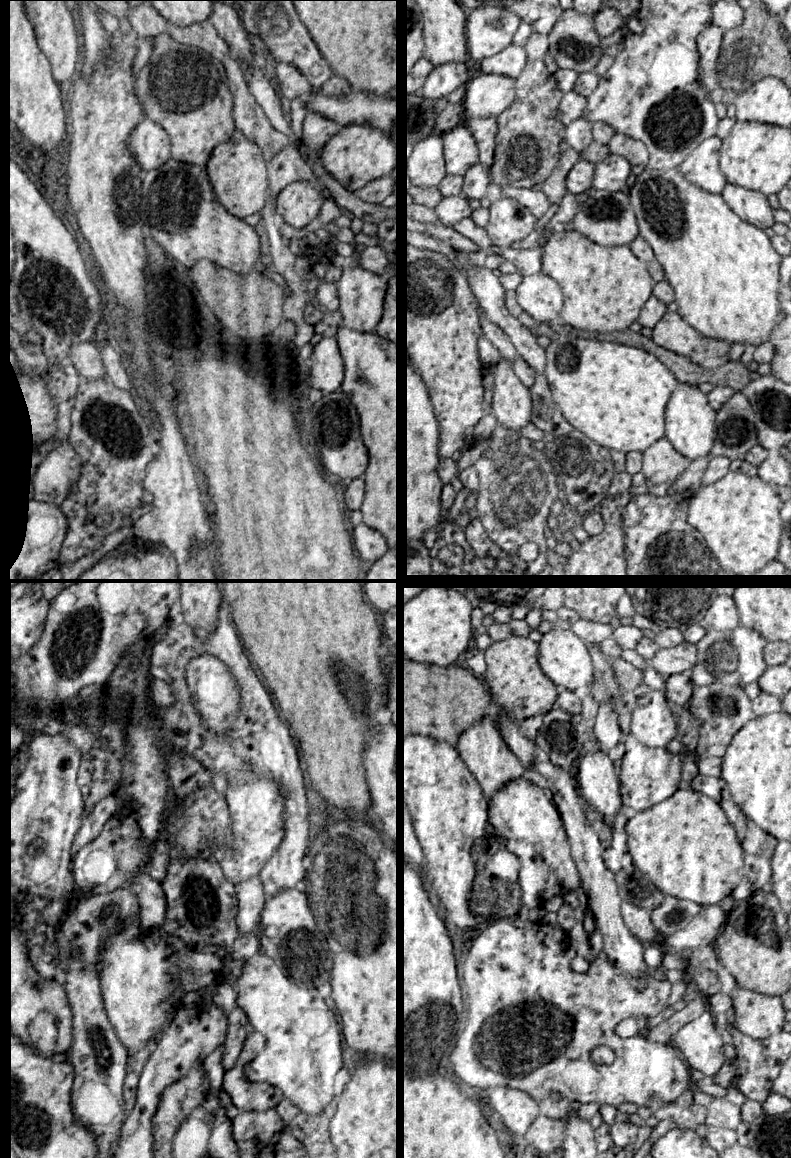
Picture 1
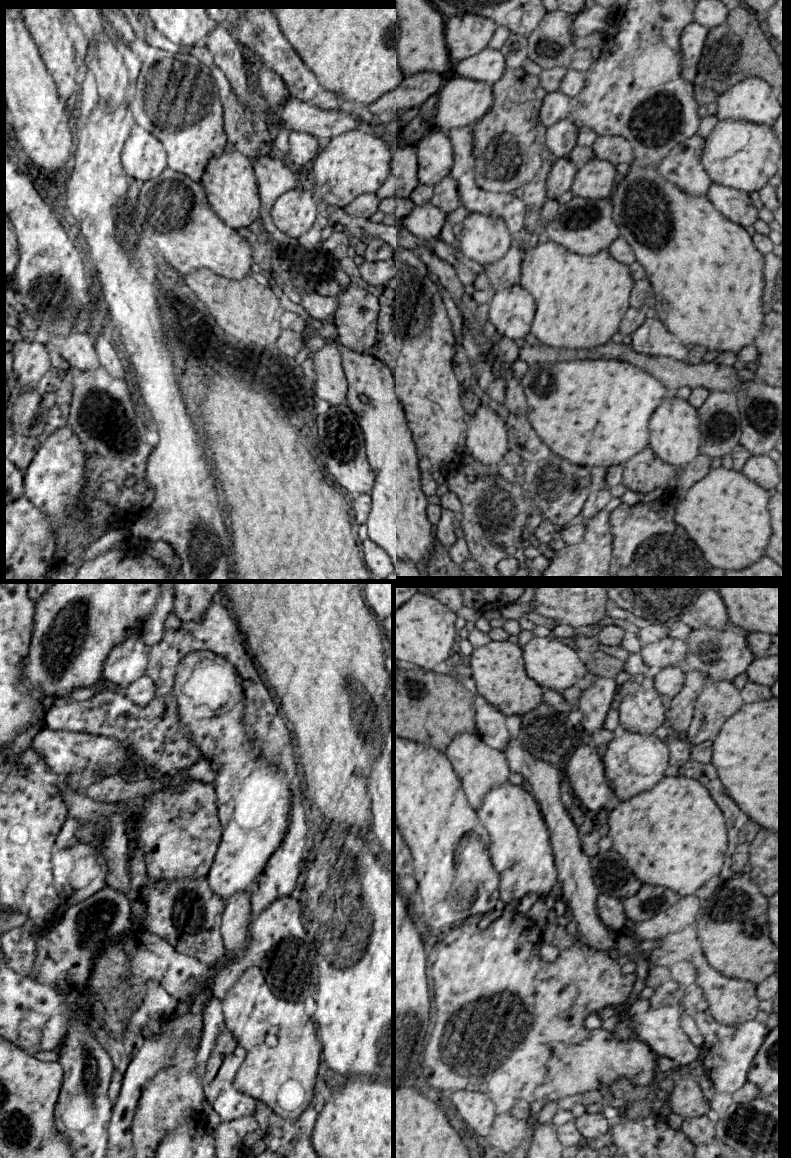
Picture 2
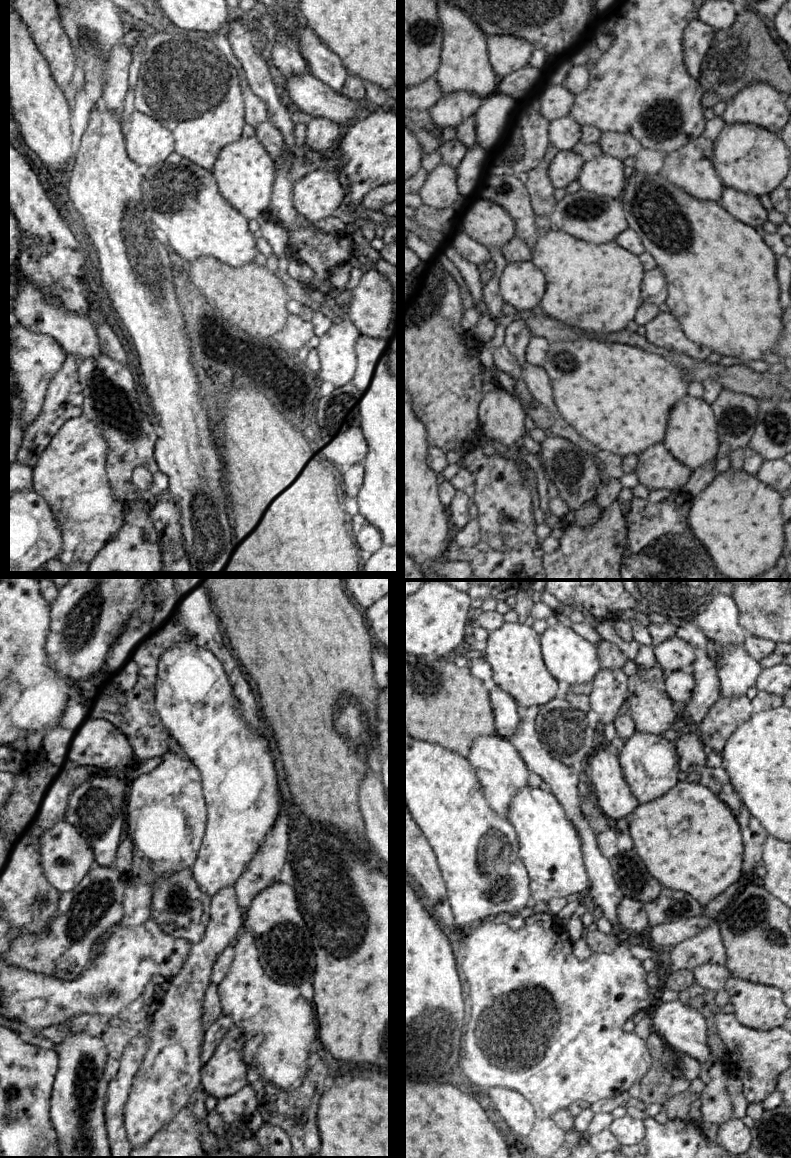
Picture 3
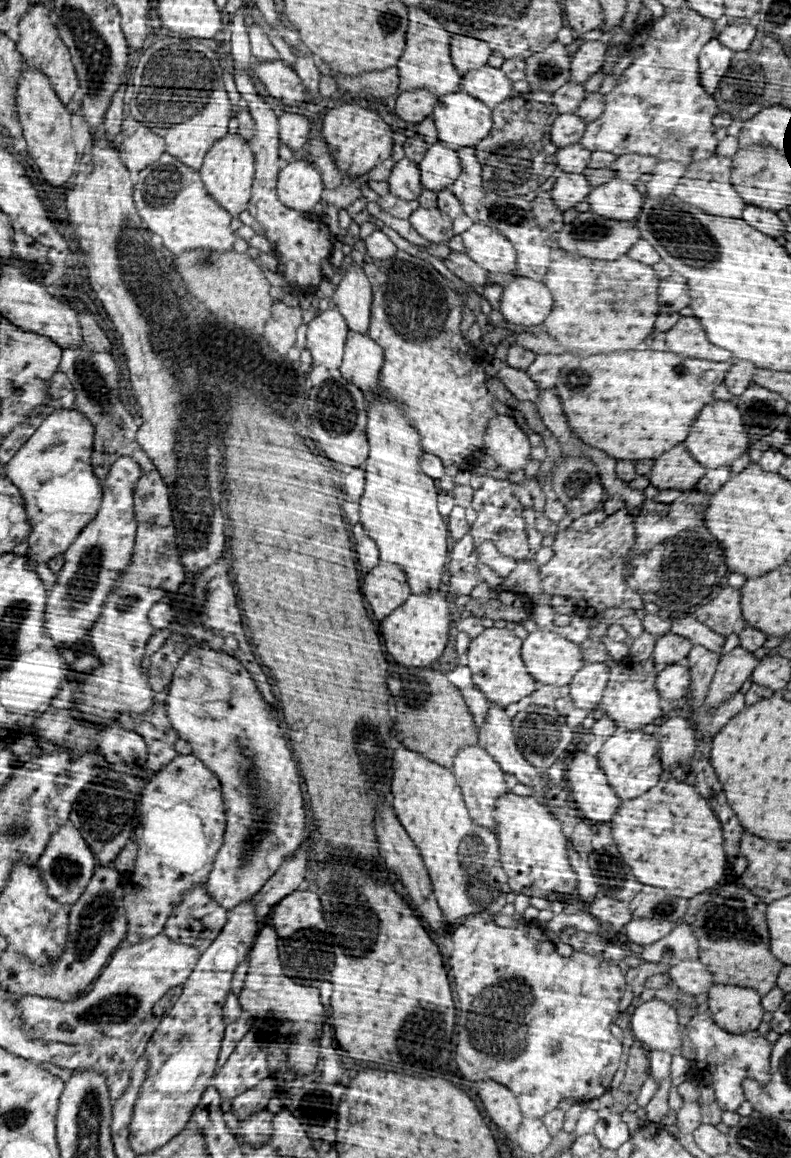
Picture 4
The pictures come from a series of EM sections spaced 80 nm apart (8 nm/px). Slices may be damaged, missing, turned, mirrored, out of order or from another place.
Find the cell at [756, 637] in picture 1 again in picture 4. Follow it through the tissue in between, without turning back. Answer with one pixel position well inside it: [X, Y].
[737, 666]

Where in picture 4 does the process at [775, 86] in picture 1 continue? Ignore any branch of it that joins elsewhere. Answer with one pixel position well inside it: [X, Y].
[779, 127]

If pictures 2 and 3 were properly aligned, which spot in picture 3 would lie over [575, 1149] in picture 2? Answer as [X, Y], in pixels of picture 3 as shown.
[610, 1151]

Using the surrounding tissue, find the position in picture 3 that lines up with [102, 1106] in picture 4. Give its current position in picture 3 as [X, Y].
[97, 1087]

